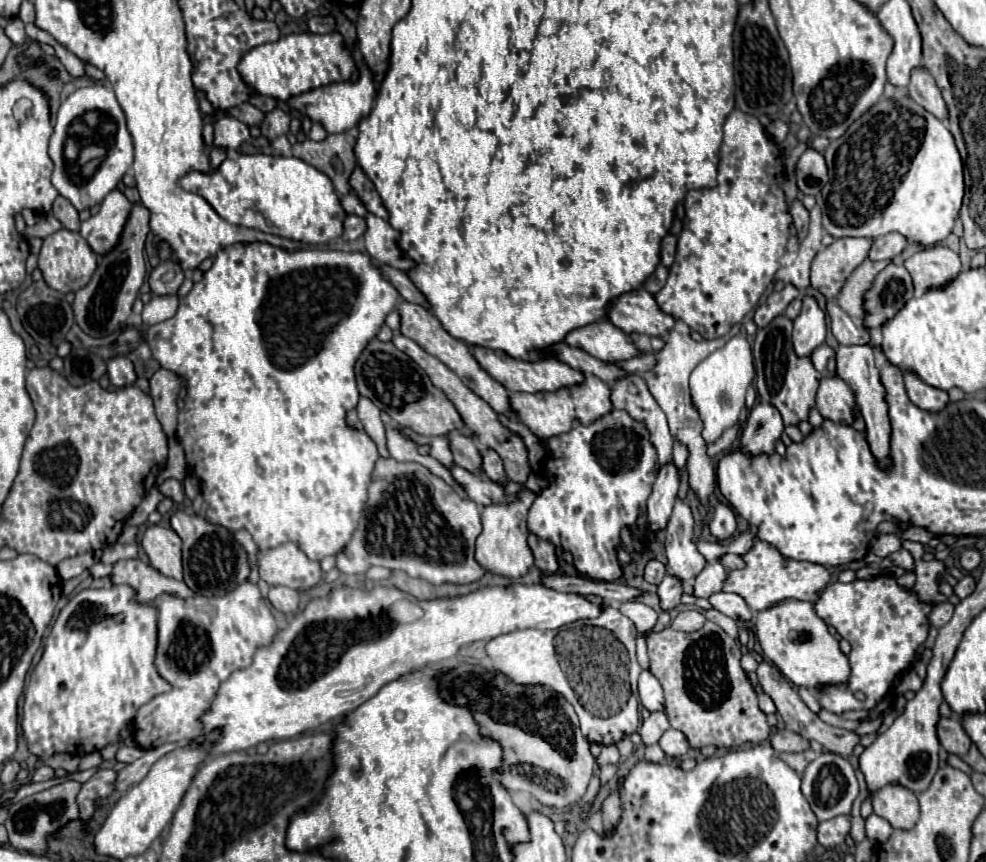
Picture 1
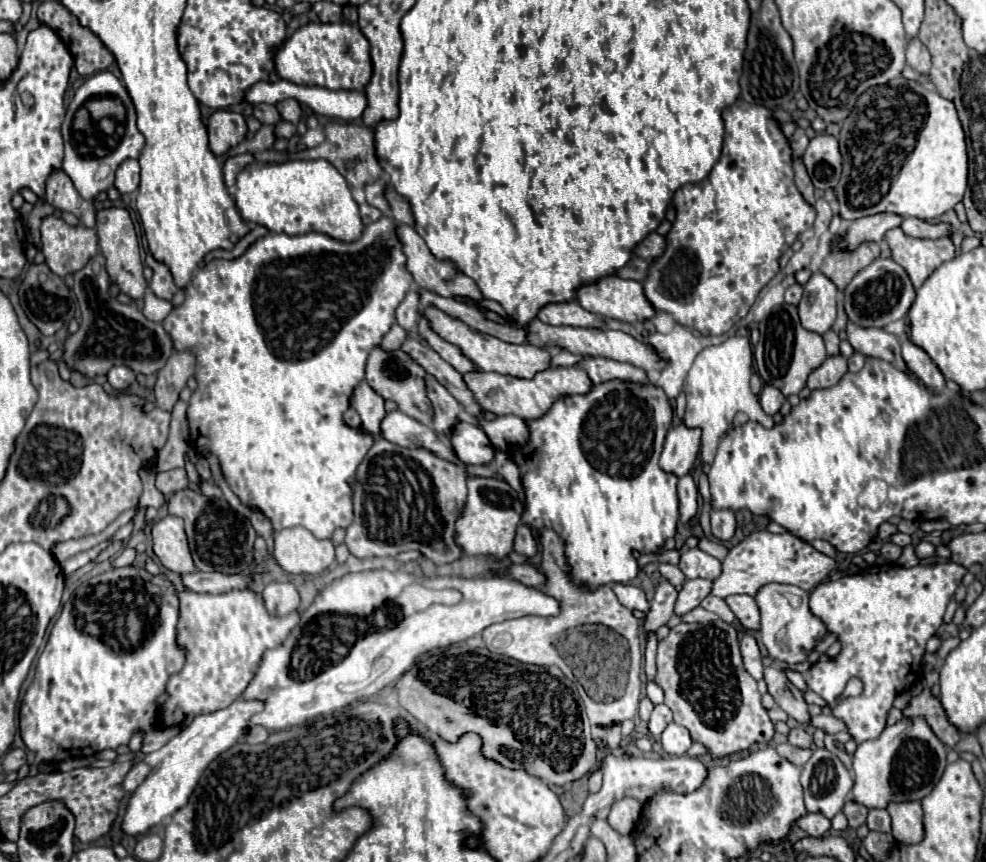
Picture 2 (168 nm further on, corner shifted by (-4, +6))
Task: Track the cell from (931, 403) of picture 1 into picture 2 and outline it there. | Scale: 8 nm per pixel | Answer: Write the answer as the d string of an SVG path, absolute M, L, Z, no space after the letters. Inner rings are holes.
M908 334L900 336L900 344L902 344L902 358L908 364L908 370L914 372L930 390L940 392L944 388L944 376L932 362L932 358L920 346L916 346Z

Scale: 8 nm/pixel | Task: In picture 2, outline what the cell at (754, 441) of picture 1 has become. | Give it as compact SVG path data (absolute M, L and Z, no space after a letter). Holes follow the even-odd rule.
M766 384L762 388L762 392L760 392L760 404L762 404L762 408L764 408L764 412L768 416L774 416L780 410L782 402L784 402L784 396L782 396L782 392L778 392L778 388L774 388L770 384Z

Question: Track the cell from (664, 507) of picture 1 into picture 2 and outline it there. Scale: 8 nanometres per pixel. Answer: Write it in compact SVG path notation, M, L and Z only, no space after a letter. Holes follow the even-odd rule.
M686 424L674 426L664 442L664 452L660 456L660 468L672 472L678 478L684 476L700 450L700 428L686 428Z

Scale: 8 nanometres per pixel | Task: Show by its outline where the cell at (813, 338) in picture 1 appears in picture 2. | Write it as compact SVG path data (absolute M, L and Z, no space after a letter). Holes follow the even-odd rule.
M816 272L804 284L804 296L798 304L802 326L810 332L824 334L836 320L836 284L824 274Z

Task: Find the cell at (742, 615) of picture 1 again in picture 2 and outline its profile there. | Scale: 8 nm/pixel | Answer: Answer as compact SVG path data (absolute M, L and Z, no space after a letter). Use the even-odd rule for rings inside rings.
M744 594L728 596L726 604L732 608L732 612L736 614L736 618L740 620L740 624L746 630L758 630L760 628L758 604L756 604L756 600L752 596L744 596Z

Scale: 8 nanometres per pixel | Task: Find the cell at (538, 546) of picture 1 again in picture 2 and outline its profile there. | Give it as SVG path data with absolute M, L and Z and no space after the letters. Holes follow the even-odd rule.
M522 524L518 530L516 530L516 538L514 538L514 550L522 556L534 556L536 550L538 550L538 542L532 534L532 530Z

